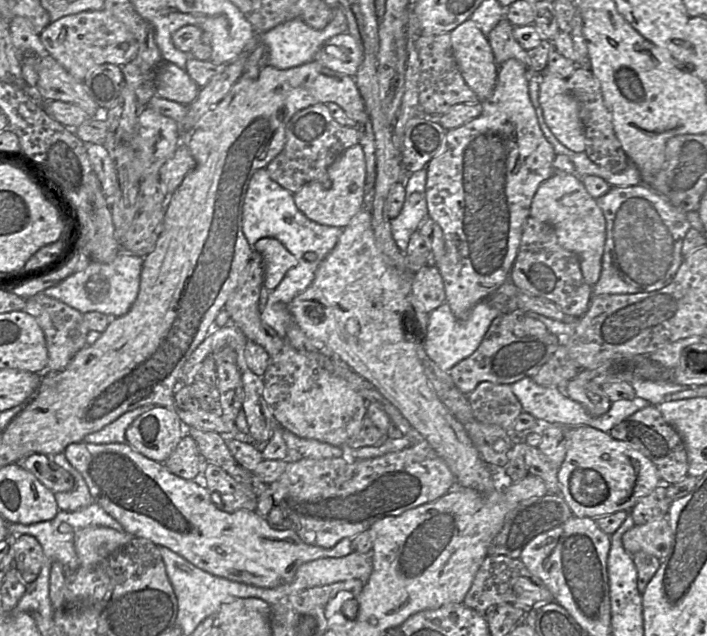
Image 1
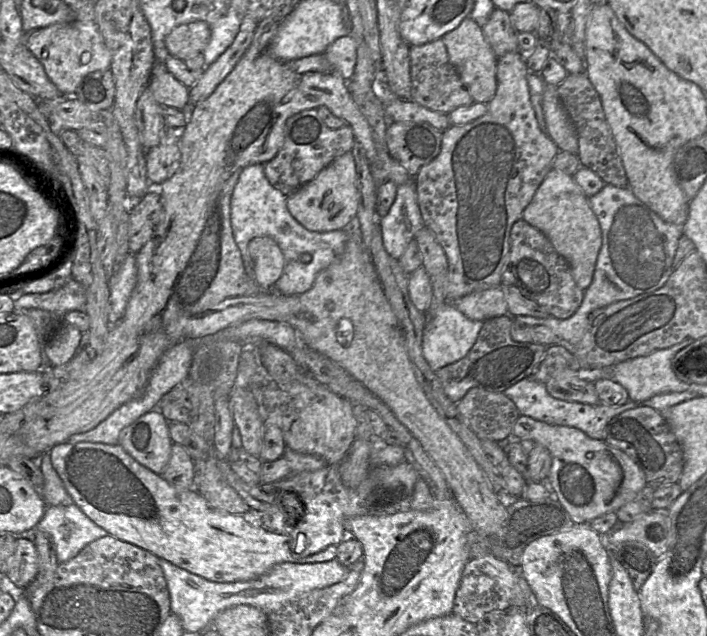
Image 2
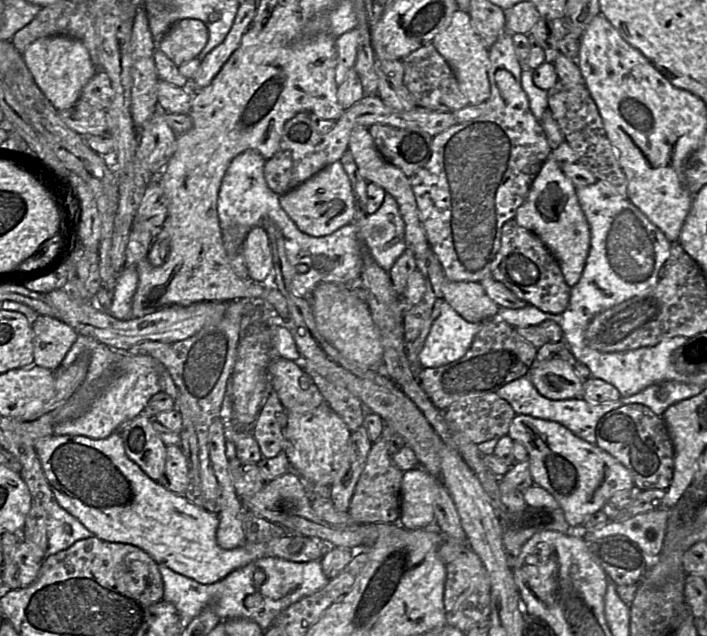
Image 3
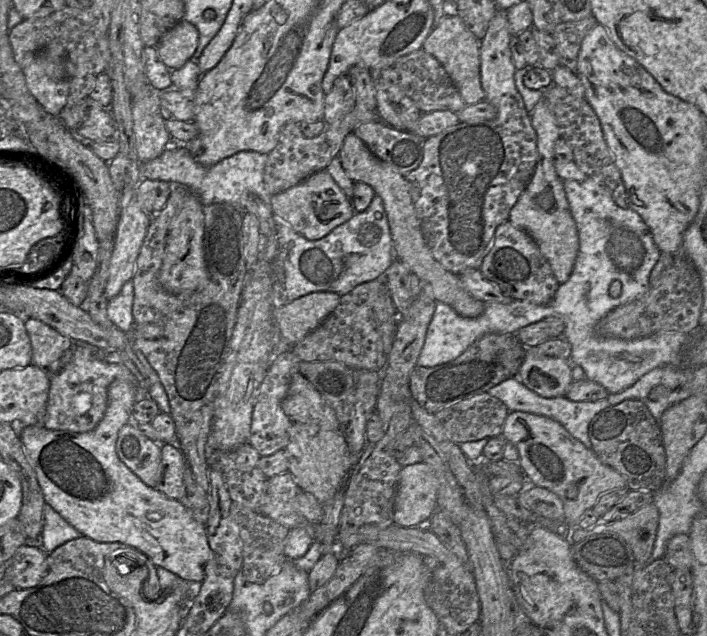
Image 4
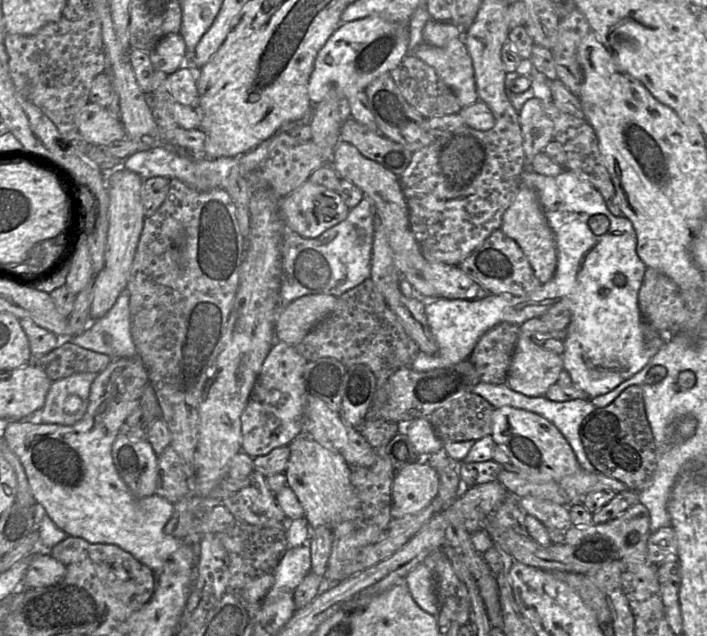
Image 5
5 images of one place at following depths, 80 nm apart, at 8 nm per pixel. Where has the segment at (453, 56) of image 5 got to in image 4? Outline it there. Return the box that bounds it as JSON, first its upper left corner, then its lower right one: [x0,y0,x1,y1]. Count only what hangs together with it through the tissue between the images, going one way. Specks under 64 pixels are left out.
[422,14,485,105]

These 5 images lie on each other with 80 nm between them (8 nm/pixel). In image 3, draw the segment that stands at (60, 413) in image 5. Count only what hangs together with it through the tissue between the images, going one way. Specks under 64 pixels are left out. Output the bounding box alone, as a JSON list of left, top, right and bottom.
[53,335,167,439]

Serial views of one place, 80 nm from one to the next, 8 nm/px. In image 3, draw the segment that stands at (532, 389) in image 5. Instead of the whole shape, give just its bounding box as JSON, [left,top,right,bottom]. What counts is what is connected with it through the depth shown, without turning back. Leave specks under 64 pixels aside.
[527,359,583,400]

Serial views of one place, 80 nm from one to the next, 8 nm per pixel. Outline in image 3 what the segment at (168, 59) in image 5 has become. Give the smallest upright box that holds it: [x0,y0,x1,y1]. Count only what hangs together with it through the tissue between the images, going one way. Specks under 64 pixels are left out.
[158,18,209,66]

